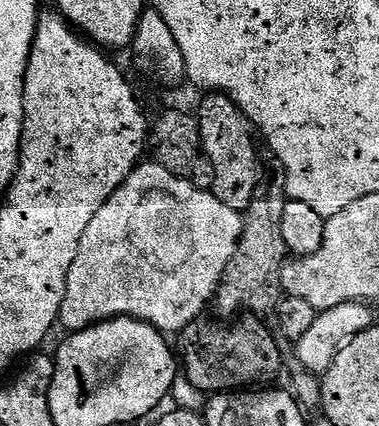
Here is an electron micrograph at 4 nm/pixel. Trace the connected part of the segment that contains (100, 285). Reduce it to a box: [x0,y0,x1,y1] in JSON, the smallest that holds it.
[58,162,243,334]

